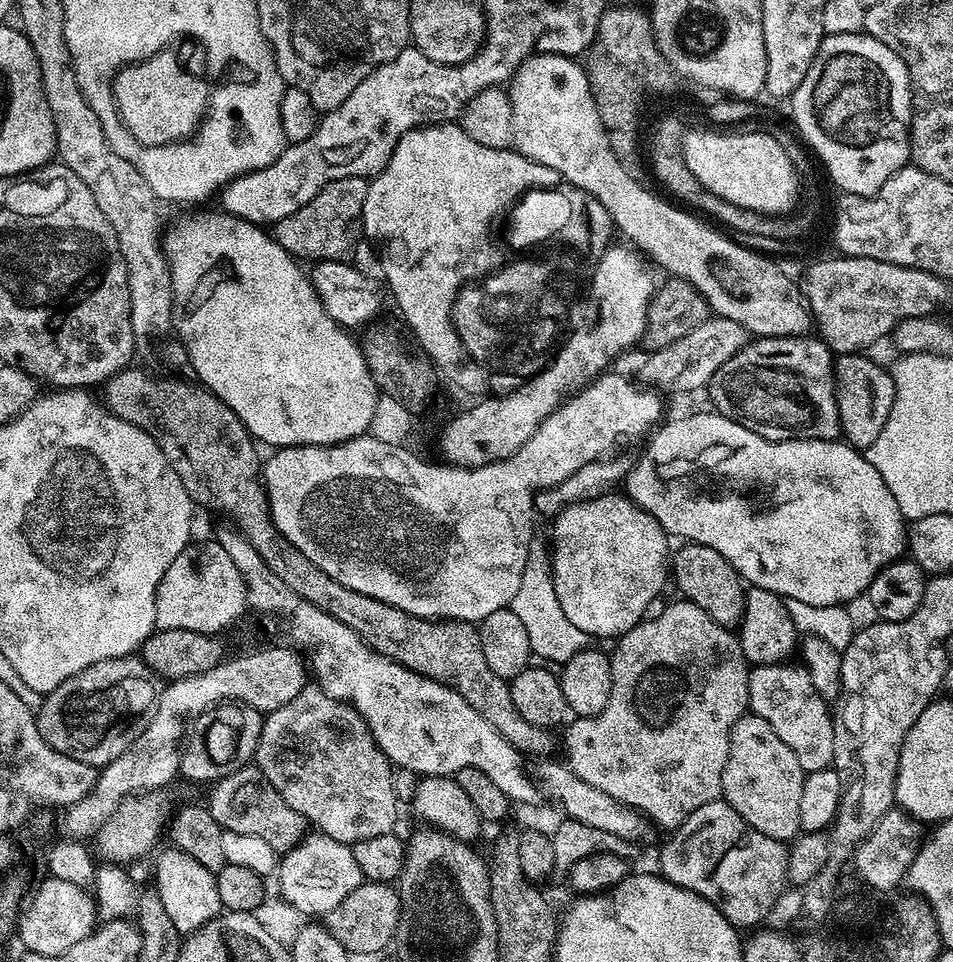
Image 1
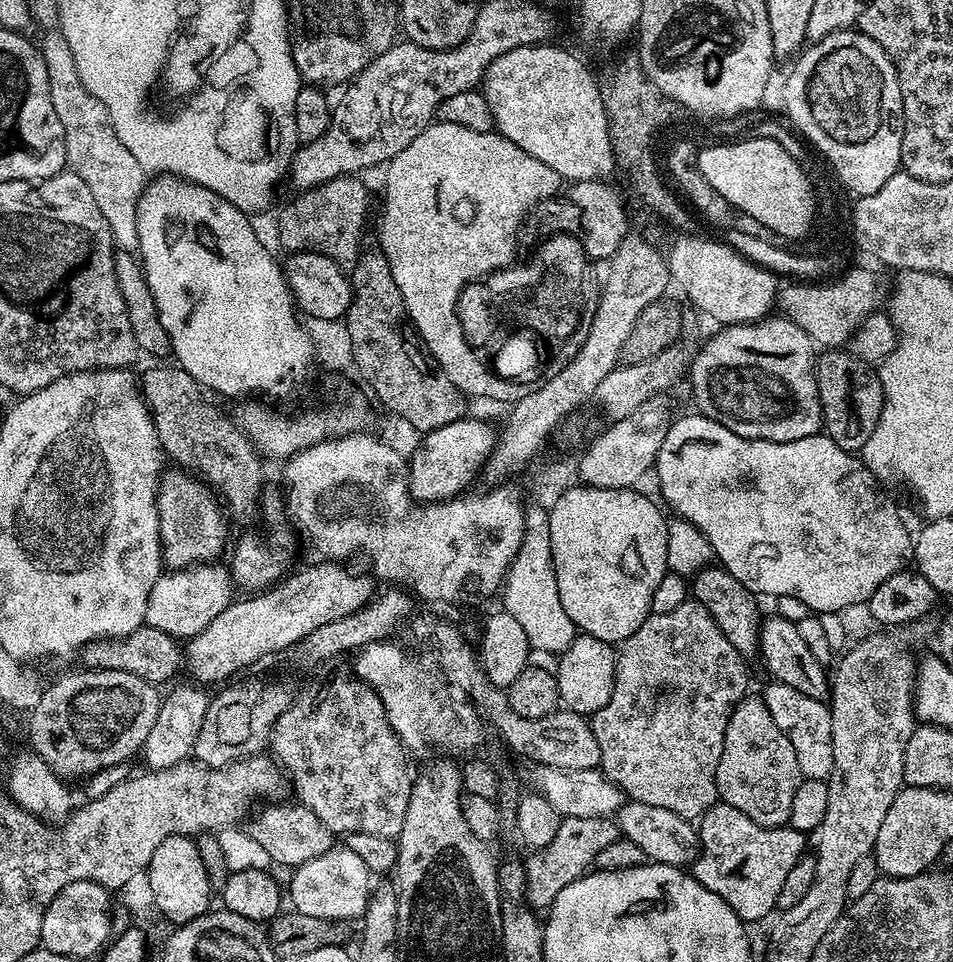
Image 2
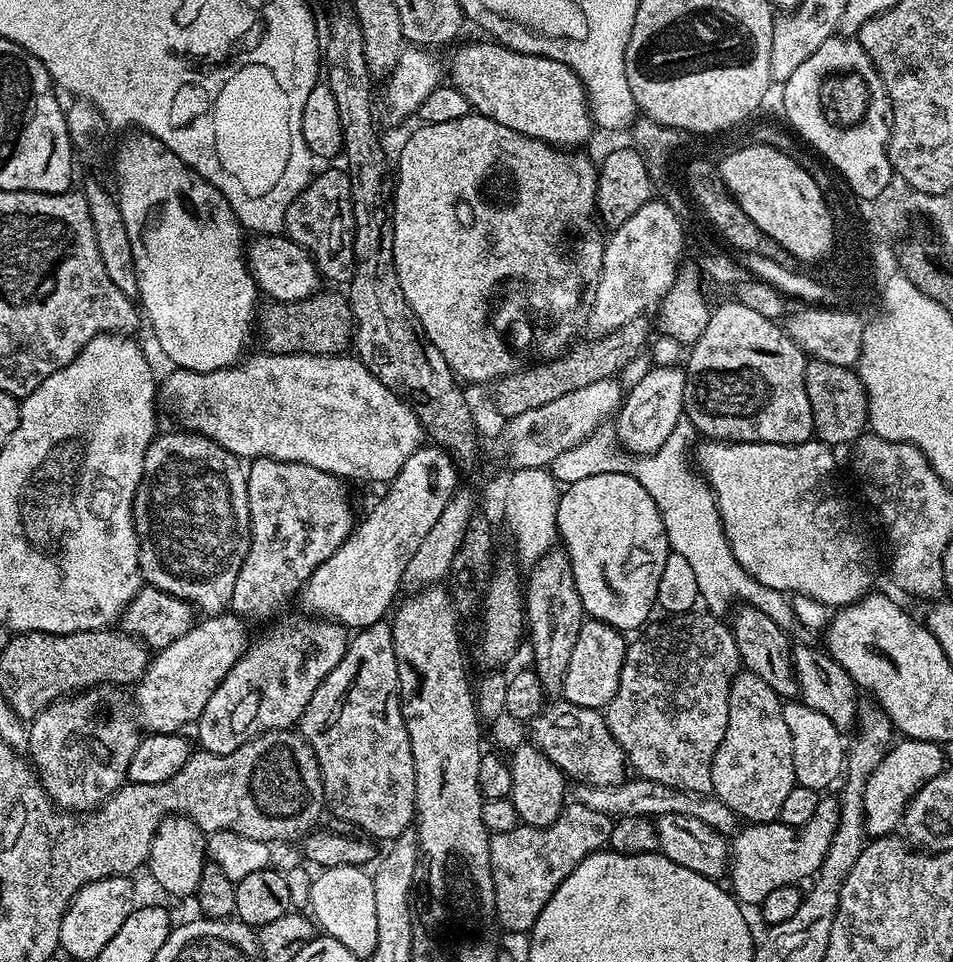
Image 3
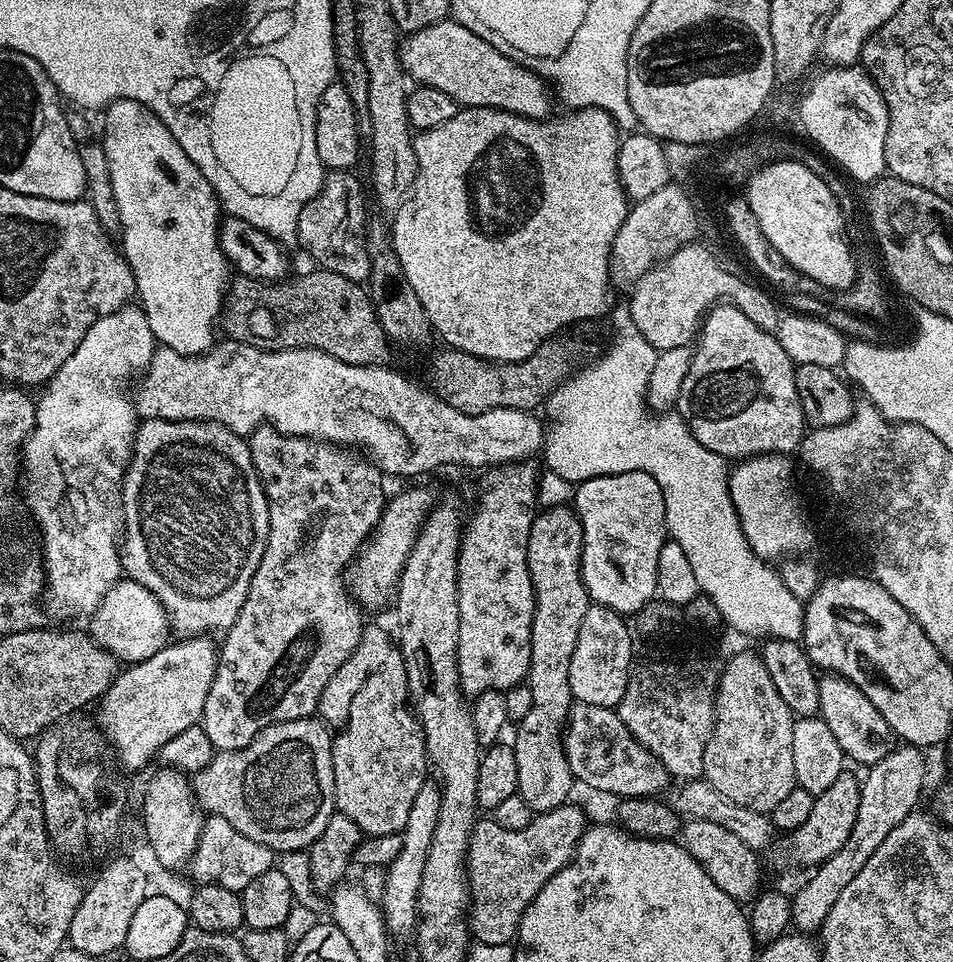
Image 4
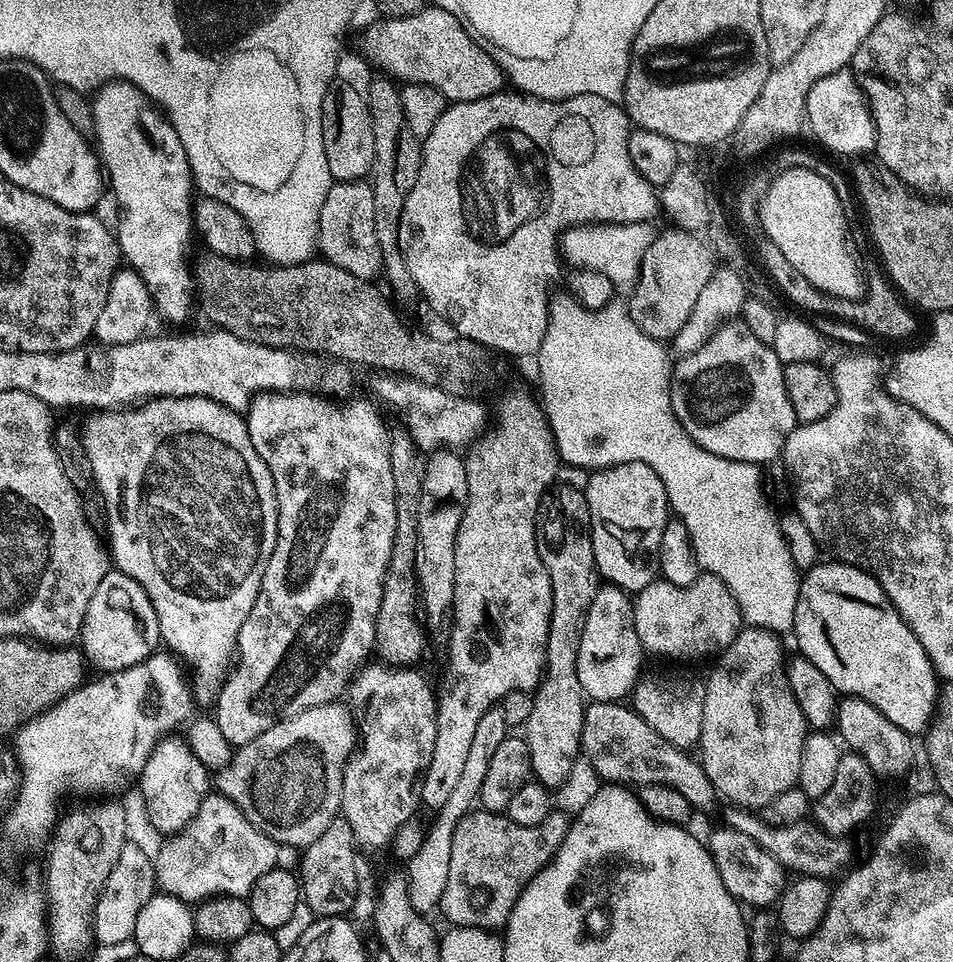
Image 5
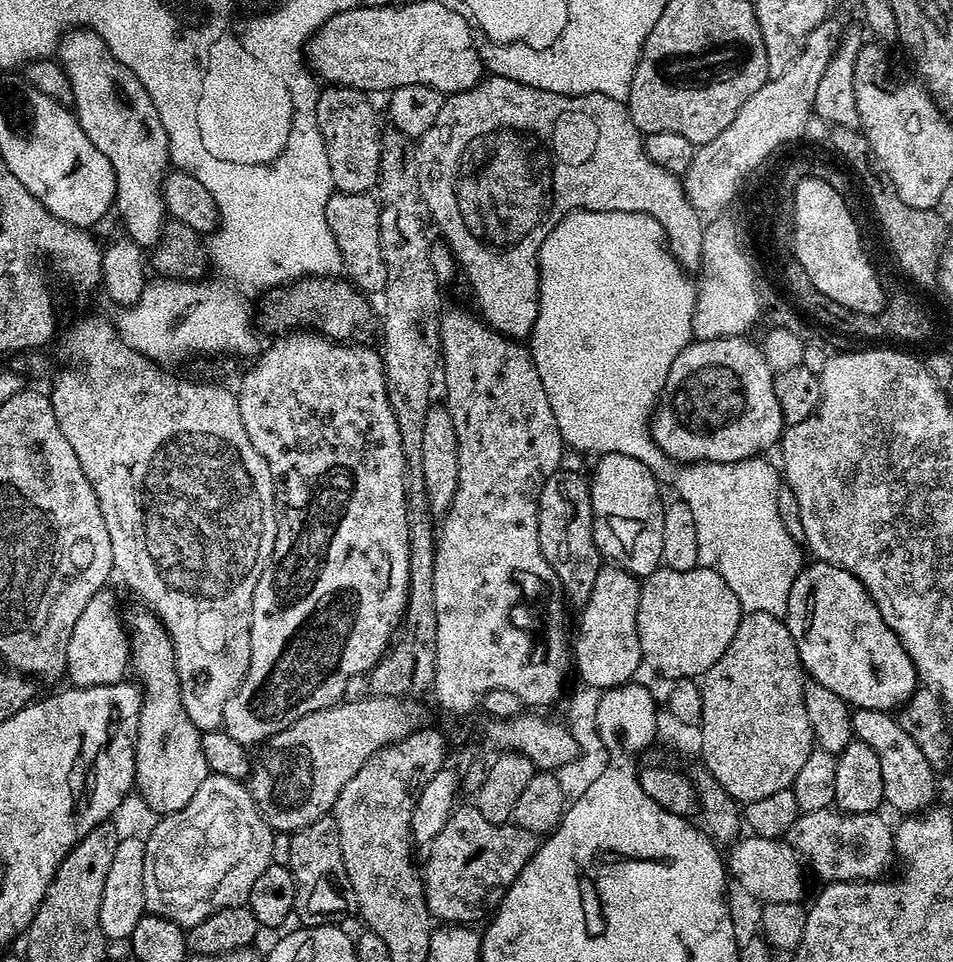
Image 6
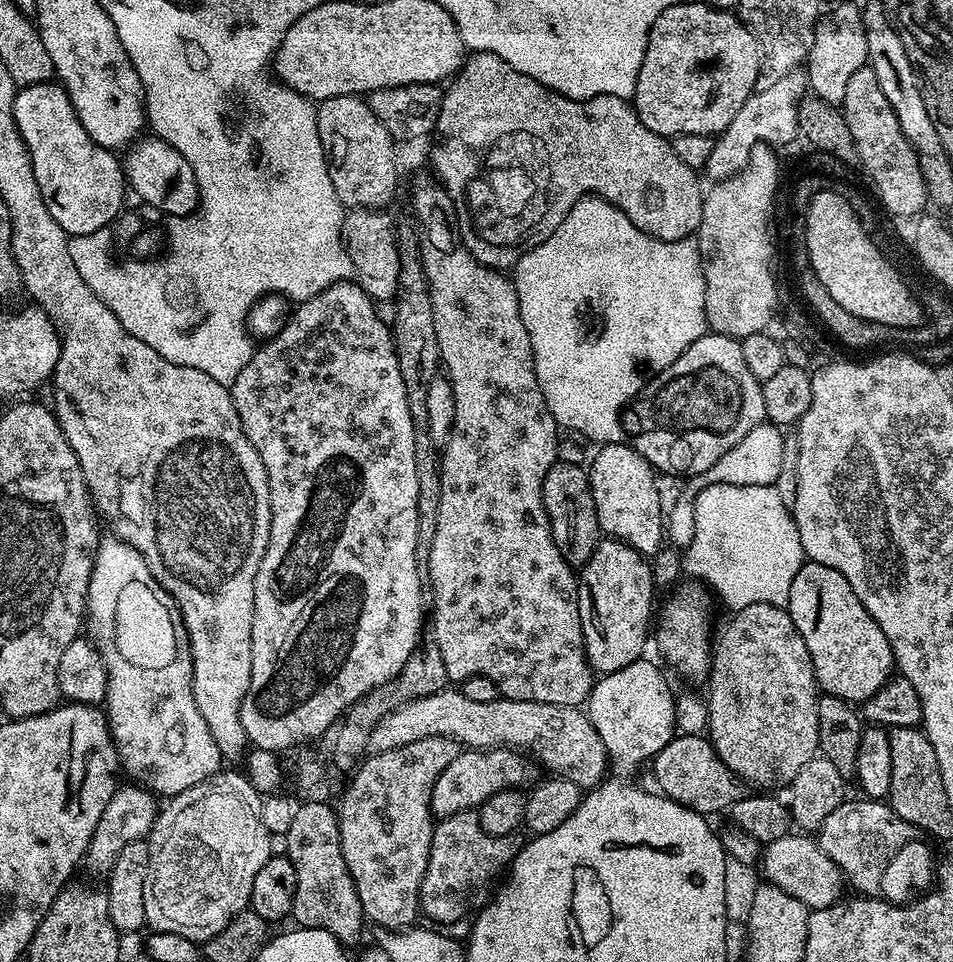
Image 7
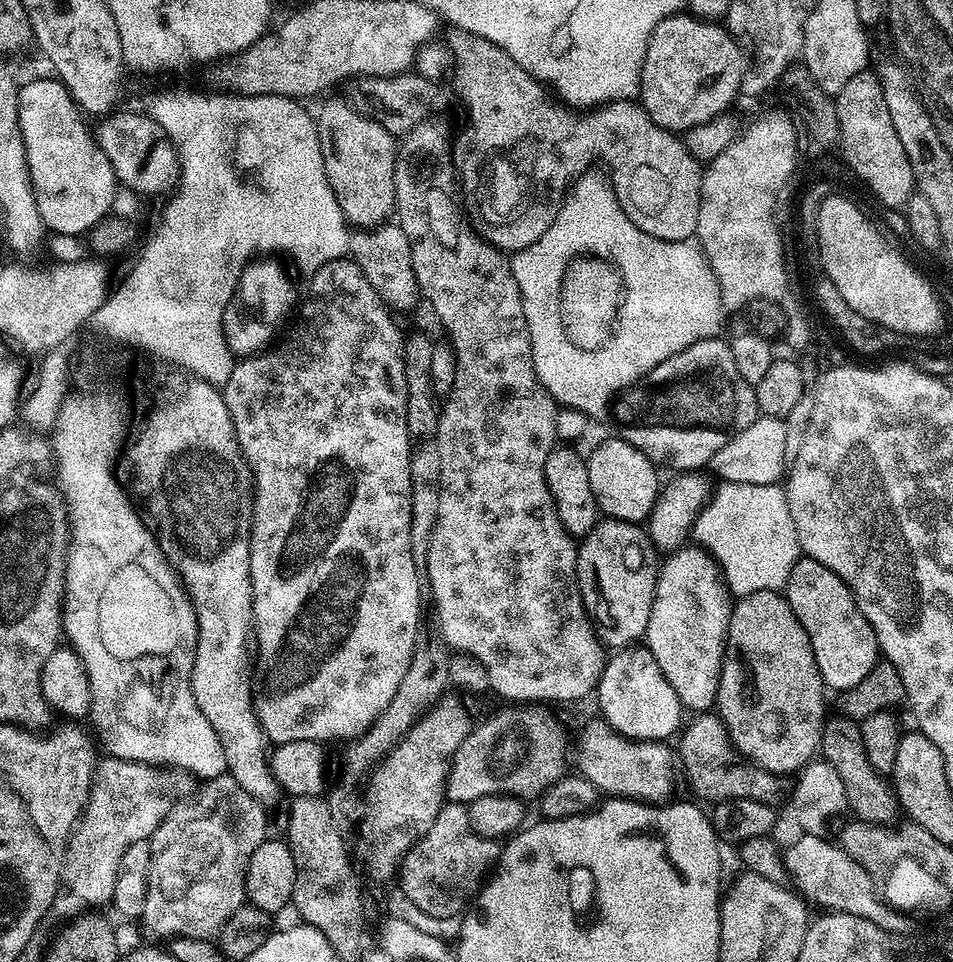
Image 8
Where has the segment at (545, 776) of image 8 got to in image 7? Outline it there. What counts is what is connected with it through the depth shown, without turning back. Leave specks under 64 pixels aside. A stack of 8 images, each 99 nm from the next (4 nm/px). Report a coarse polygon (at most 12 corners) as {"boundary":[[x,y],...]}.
{"boundary":[[515,748],[457,751],[434,782],[442,821],[537,779]]}

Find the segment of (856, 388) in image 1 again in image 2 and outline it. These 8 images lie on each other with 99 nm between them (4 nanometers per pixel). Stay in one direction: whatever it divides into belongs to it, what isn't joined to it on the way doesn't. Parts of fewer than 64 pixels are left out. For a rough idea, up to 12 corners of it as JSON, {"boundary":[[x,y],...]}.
{"boundary":[[848,350],[816,357],[822,428],[856,454],[884,405],[879,375]]}

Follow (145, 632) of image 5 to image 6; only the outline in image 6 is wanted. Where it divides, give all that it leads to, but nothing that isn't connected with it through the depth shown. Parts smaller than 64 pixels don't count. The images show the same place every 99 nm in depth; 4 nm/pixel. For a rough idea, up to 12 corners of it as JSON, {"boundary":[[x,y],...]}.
{"boundary":[[116,596],[86,602],[66,676],[78,688],[121,683],[130,668]]}

